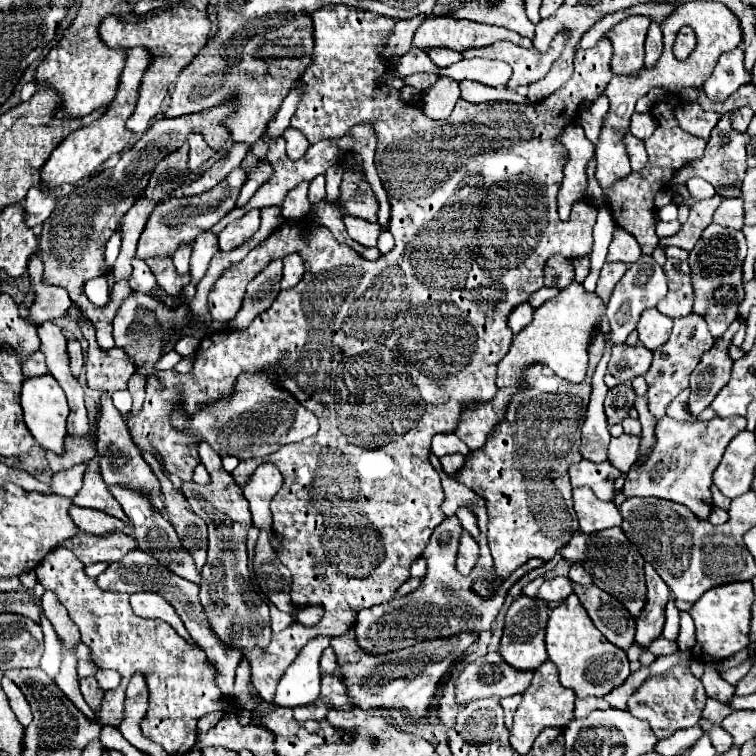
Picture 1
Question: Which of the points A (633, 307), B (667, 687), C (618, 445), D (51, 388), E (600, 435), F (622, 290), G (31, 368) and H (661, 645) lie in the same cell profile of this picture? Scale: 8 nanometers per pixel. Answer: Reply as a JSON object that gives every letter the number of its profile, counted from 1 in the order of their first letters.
{"A":1,"B":2,"C":3,"D":4,"E":5,"F":1,"G":6,"H":7}

